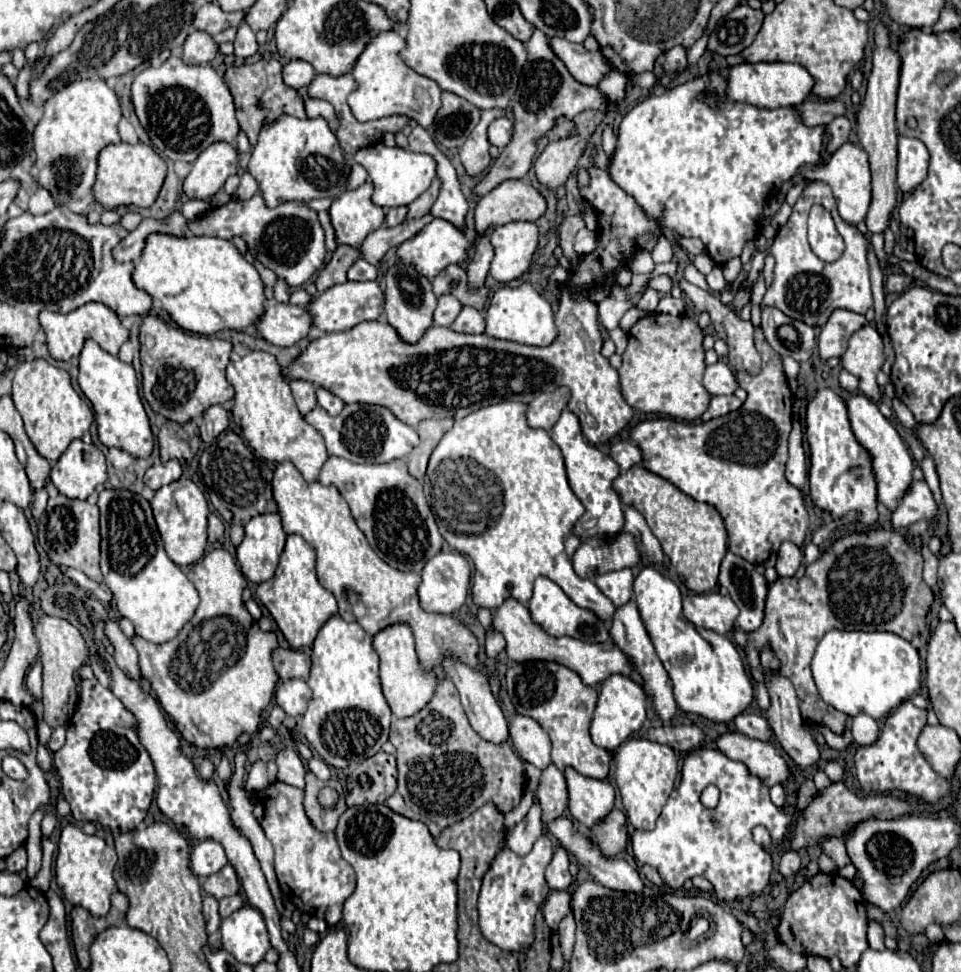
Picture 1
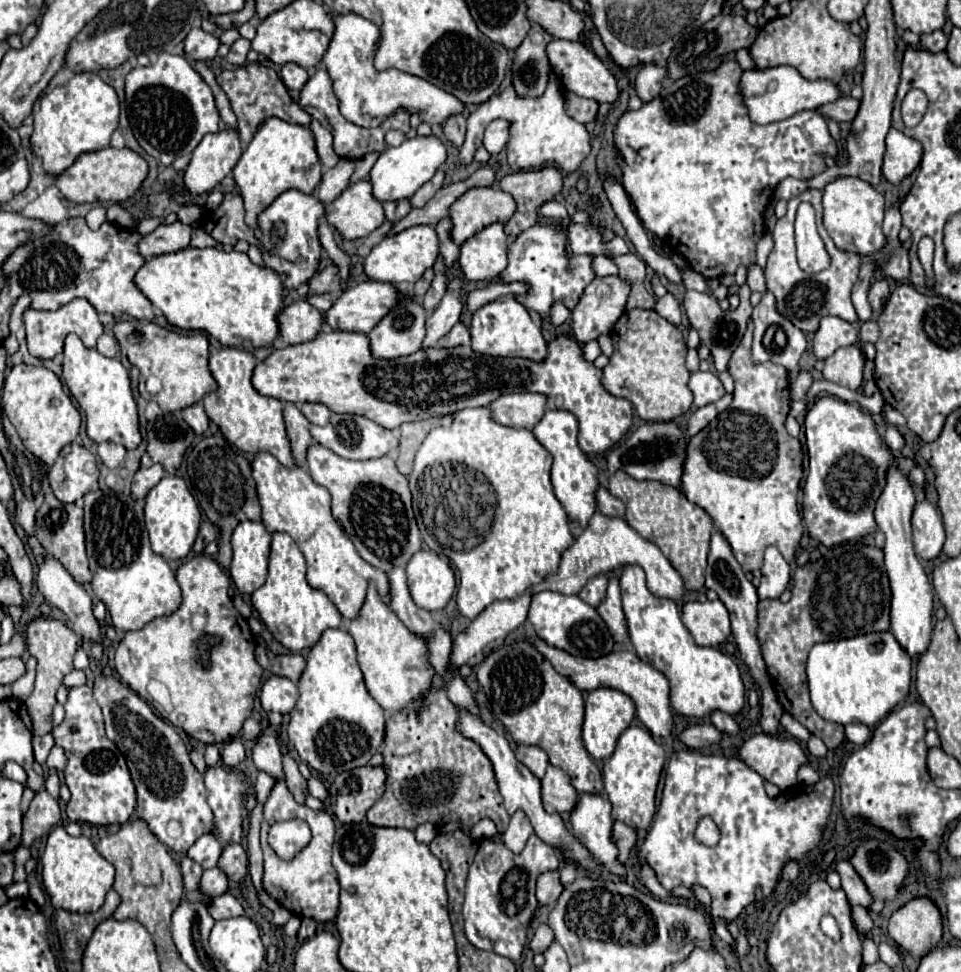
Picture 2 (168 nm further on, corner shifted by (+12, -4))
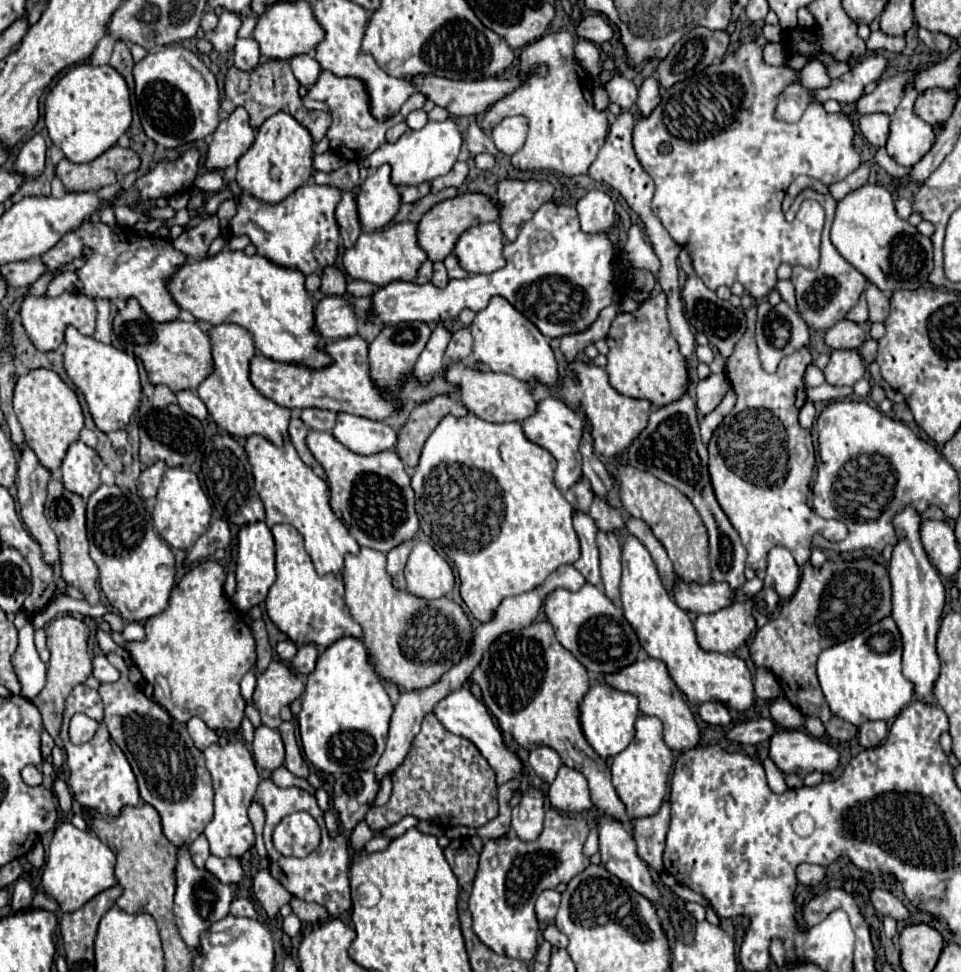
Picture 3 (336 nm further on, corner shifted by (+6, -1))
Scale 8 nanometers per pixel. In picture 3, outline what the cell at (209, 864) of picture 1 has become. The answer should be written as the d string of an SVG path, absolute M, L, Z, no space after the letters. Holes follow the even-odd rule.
M213 743L203 753L205 753L207 769L213 777L213 789L215 789L215 813L213 813L211 823L205 827L205 837L209 841L211 855L221 857L221 859L241 857L255 843L253 827L247 817L247 807L251 805L257 793L261 777L257 773L251 751L243 743L227 743L225 747Z

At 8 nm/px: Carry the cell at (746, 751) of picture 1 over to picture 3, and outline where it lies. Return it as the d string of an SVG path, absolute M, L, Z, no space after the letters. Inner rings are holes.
M777 731L771 741L769 741L769 757L773 759L773 763L785 773L797 773L799 777L809 775L811 771L821 771L821 773L831 773L837 763L839 763L839 753L829 747L827 743L811 737L805 731Z

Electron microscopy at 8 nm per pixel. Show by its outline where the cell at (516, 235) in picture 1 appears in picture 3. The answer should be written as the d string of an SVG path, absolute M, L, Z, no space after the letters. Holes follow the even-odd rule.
M479 223L461 235L453 253L467 273L493 273L505 267L503 245L499 223Z

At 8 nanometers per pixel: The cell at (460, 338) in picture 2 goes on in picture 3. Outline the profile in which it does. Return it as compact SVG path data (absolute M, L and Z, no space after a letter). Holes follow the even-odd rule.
M461 327L459 331L453 333L445 355L449 357L449 361L463 361L471 357L471 353L473 353L473 335L469 327Z

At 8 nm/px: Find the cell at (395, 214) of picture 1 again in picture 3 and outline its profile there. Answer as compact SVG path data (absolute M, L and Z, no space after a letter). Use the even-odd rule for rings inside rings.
M423 183L421 187L405 187L401 189L401 201L403 203L415 203L421 197L425 197L429 193L429 183Z

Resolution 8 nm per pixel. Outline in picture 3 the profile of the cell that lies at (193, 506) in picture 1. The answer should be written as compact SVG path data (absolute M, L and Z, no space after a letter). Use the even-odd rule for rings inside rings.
M175 467L167 469L157 491L157 503L153 509L153 523L157 533L175 549L191 549L193 543L209 529L211 505L199 485L199 479L193 471Z

